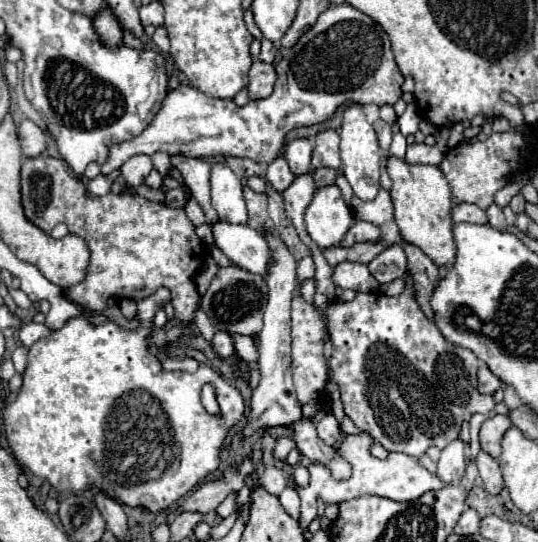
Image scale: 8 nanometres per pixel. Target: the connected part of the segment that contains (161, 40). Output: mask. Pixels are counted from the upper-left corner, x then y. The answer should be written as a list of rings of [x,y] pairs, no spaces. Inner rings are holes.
[[[164,25],[156,27],[156,31],[154,31],[154,35],[152,35],[152,41],[154,41],[164,53],[170,51],[170,41],[168,41],[168,33],[166,33],[166,27],[164,27]]]

